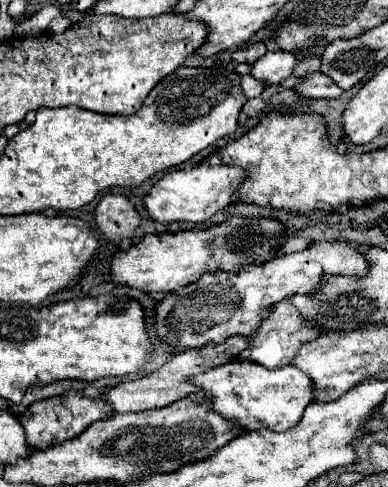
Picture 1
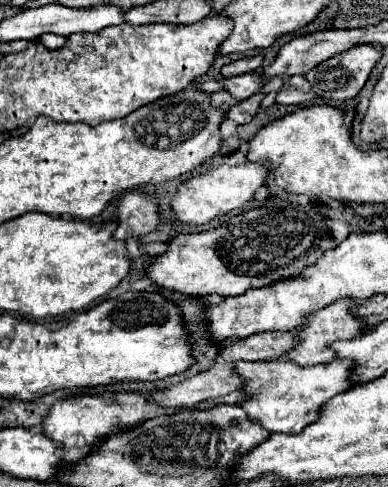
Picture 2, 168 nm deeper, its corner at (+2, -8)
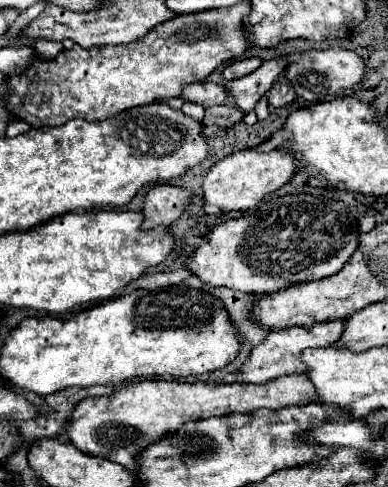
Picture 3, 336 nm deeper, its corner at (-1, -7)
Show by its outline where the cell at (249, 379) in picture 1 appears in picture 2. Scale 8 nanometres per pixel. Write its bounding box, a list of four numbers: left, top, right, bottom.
[235,360,351,434]

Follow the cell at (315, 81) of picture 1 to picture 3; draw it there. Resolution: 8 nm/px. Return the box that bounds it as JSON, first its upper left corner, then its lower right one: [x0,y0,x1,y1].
[266,79,296,107]

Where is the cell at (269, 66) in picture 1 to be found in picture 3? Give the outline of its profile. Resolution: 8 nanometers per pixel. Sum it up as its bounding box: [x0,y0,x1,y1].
[180,83,226,107]

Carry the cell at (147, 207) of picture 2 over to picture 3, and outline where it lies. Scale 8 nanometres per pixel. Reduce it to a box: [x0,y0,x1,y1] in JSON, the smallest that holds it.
[142,185,192,231]

